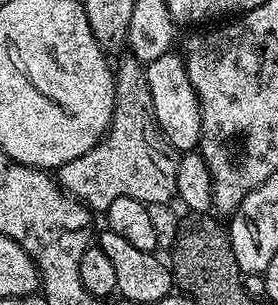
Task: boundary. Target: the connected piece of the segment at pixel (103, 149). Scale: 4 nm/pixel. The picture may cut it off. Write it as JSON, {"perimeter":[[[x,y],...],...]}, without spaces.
{"perimeter":[[[129,53],[120,56],[122,56],[120,64],[117,62],[114,67],[116,76],[114,113],[108,126],[108,134],[94,145],[94,149],[82,153],[82,157],[74,157],[74,161],[59,167],[54,175],[56,182],[65,193],[73,195],[79,203],[87,205],[88,210],[93,213],[107,212],[108,206],[112,202],[118,201],[118,197],[134,197],[134,201],[142,201],[147,204],[171,204],[177,198],[176,167],[178,159],[170,150],[168,140],[161,133],[158,121],[154,117],[154,100],[150,98],[150,81],[145,64],[140,63],[135,56]]]}

